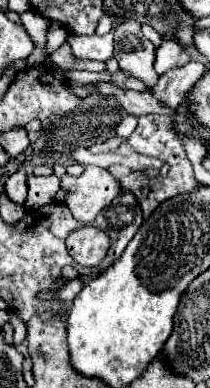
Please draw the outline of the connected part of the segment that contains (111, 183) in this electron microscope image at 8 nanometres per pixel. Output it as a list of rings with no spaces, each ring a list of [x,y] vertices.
[[[84,166],[84,172],[82,176],[70,176],[70,174],[64,174],[60,178],[60,188],[66,192],[62,204],[66,204],[70,208],[70,212],[74,214],[74,218],[82,224],[92,224],[96,214],[114,200],[114,196],[118,196],[122,192],[118,180],[104,168],[100,166]]]

